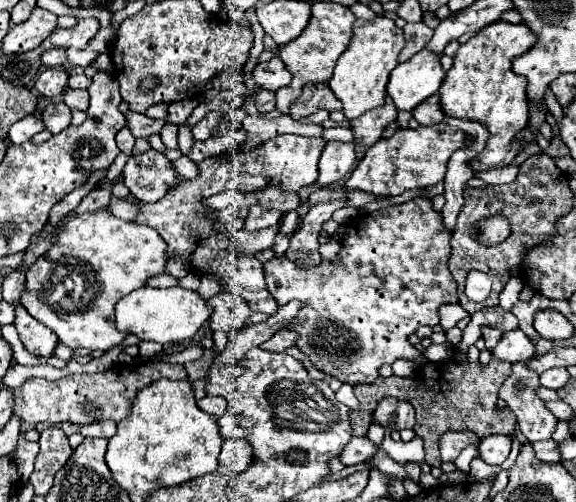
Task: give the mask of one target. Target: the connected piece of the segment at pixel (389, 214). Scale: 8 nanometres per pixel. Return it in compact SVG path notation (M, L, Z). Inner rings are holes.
M418 196L410 202L388 206L348 222L344 226L338 258L340 264L322 260L318 266L308 268L300 268L286 256L274 256L264 264L266 288L274 300L278 304L286 304L290 300L302 302L300 312L288 324L288 330L298 332L298 350L306 354L320 372L352 386L372 384L378 378L380 366L392 364L398 358L424 364L426 360L408 342L408 336L414 334L418 326L436 326L438 308L442 304L458 304L456 282L446 266L446 260L450 258L450 232L444 230L440 212L432 210L432 202ZM378 230L384 230L386 238L370 238L370 232L376 236Z

